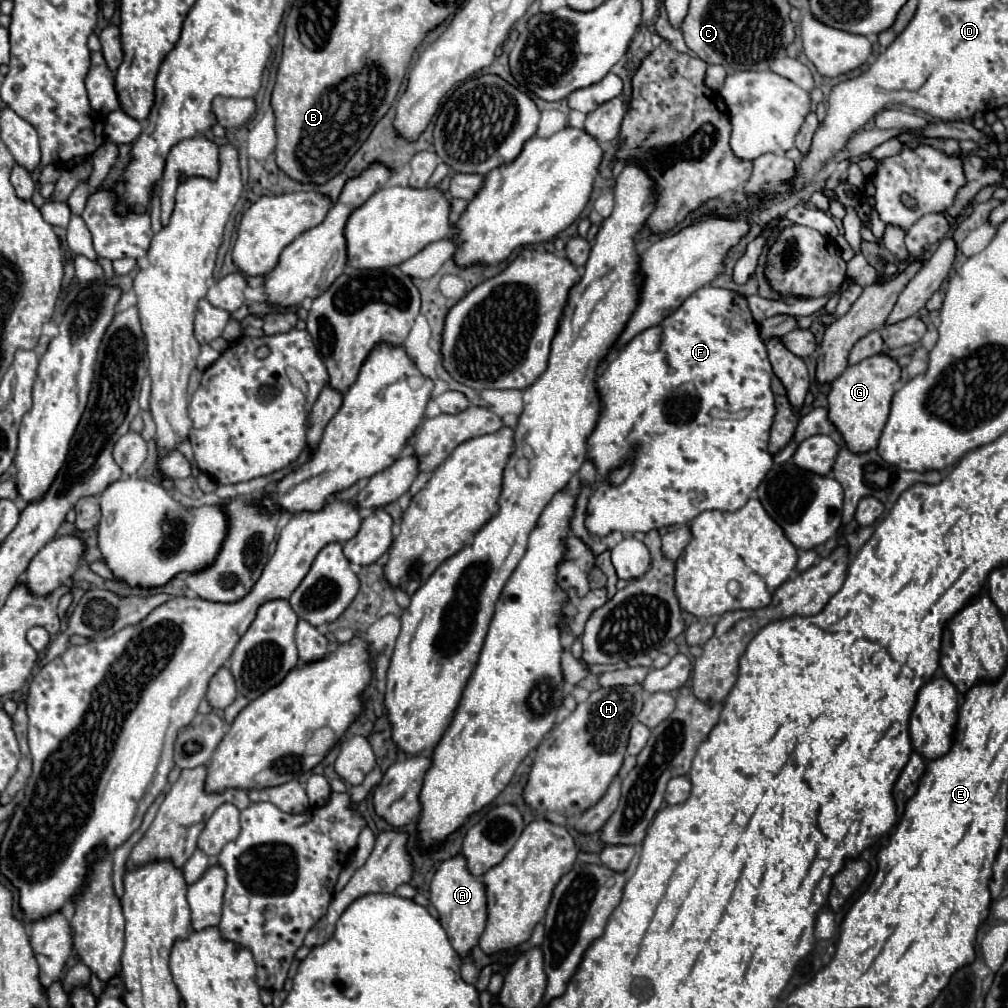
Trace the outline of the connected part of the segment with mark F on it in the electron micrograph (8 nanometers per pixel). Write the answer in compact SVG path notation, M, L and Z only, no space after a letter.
M701 287L697 289L691 297L687 297L683 301L683 305L673 311L669 317L665 317L659 325L649 327L645 331L641 331L639 335L635 335L629 343L625 343L617 357L611 359L611 363L605 367L605 371L599 375L597 379L597 389L603 401L603 411L599 417L599 423L595 427L595 431L589 437L589 459L597 465L597 471L603 475L603 479L607 479L609 471L615 467L621 467L627 459L633 459L635 455L635 467L631 471L631 475L625 479L625 483L613 487L607 481L601 487L595 487L591 499L589 499L589 507L587 507L587 529L597 535L597 537L607 537L611 531L623 533L623 535L633 535L637 531L647 533L651 529L661 529L667 525L687 525L693 521L693 517L697 517L699 513L707 511L707 509L719 509L719 511L737 511L741 509L749 495L757 489L757 485L765 479L765 473L773 467L773 457L767 451L767 441L769 441L769 427L773 423L775 417L775 397L771 391L771 377L773 377L773 369L771 363L767 359L767 347L759 335L759 327L749 311L747 305L747 297L731 291L731 289L723 289L723 287Z

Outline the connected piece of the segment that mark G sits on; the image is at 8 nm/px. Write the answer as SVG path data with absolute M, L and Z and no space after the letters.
M877 353L873 357L867 357L865 361L847 367L845 373L841 373L833 383L831 391L827 395L829 399L829 419L845 439L847 447L853 453L865 453L869 449L877 447L879 435L885 427L891 399L895 393L895 383L901 379L901 367L899 363L885 355Z

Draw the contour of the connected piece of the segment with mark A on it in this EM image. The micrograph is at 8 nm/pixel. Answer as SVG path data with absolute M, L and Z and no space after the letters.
M459 853L447 861L443 861L431 881L431 889L429 889L429 897L433 907L439 911L441 915L441 925L449 935L449 941L453 945L453 949L465 957L471 953L471 949L479 943L479 937L485 929L485 921L487 921L487 899L485 899L485 885L481 883L479 877L475 877L473 873L469 873L467 869L467 861L465 855Z

